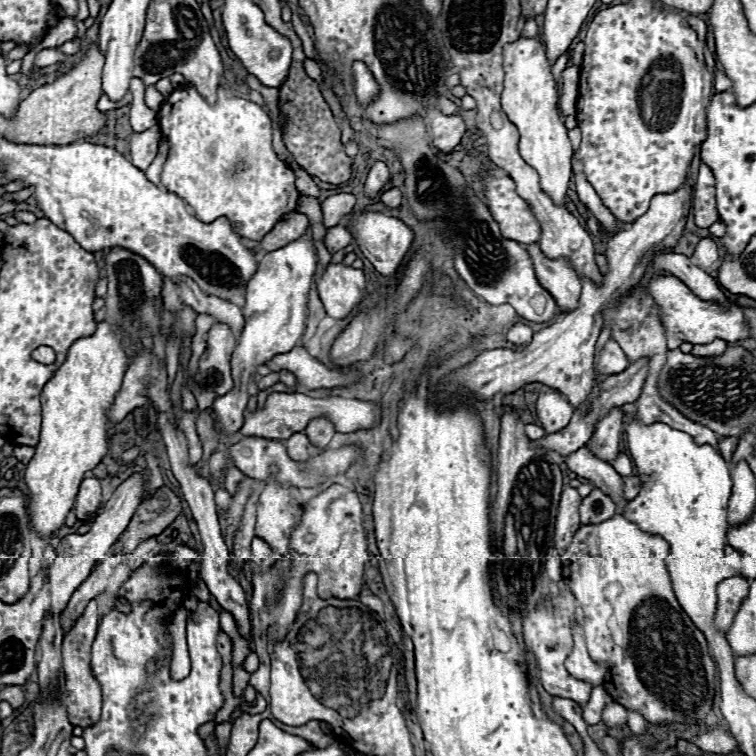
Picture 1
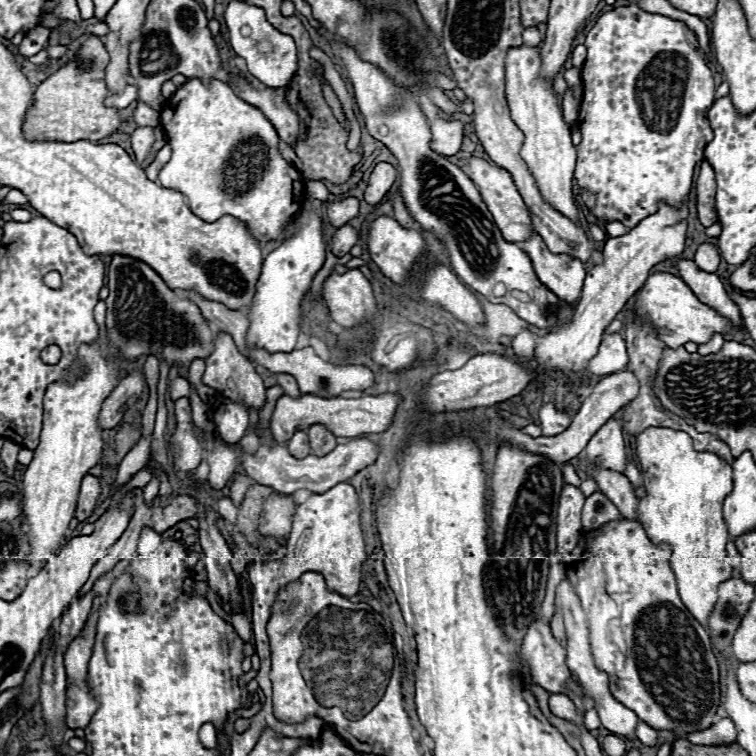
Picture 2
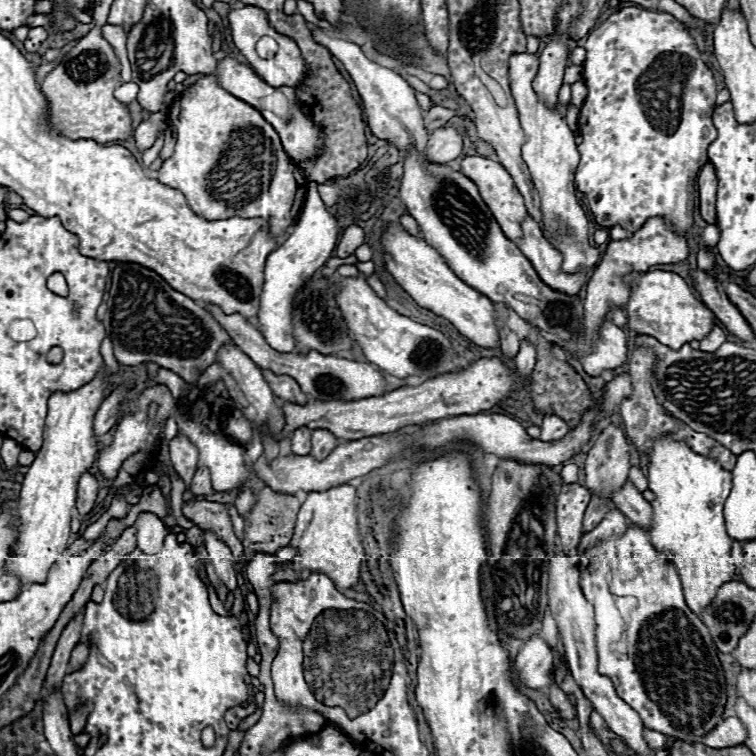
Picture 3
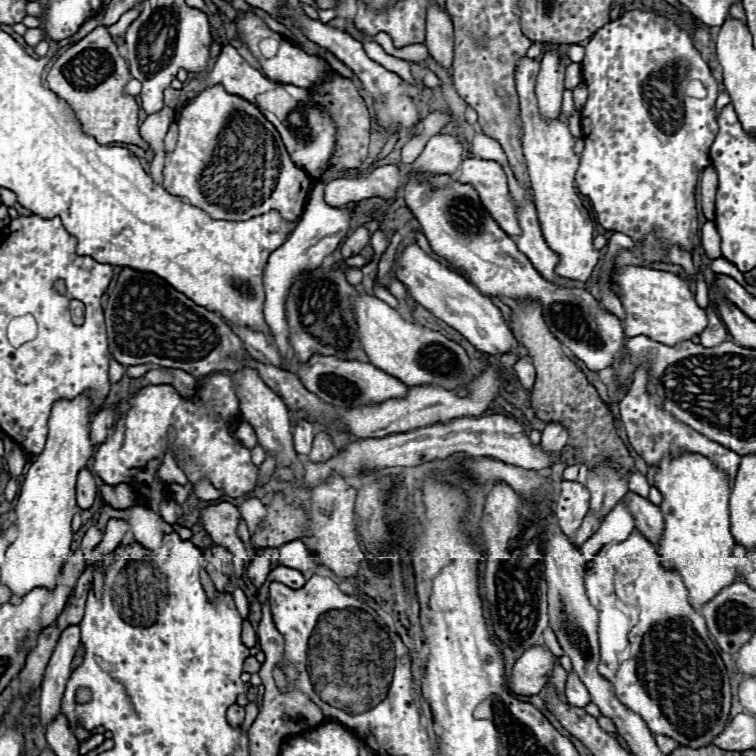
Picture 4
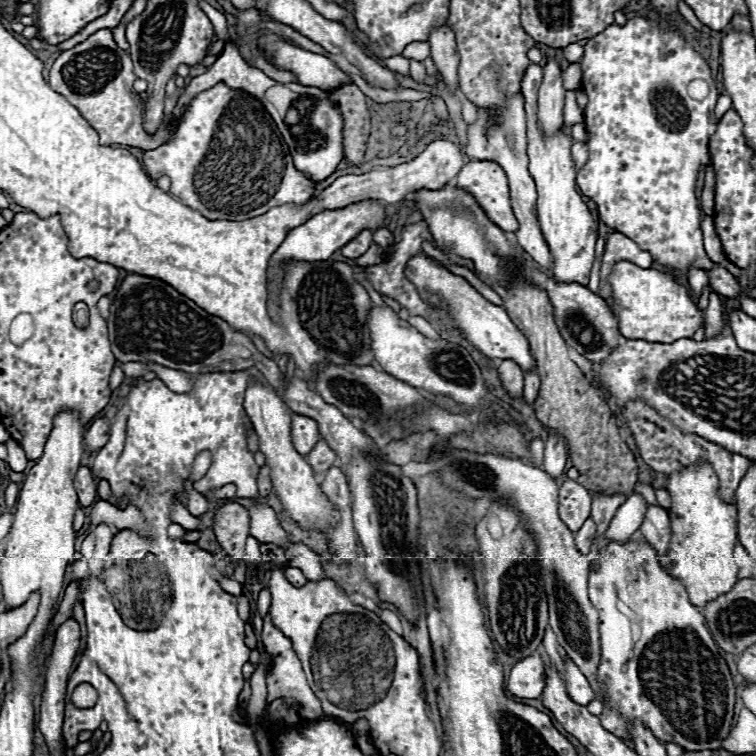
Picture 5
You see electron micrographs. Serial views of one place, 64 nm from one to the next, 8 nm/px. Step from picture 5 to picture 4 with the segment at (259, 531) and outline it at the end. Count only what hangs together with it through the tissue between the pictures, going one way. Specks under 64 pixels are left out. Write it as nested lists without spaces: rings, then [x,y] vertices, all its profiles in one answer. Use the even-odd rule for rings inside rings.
[[[248,496],[248,498],[238,506],[238,510],[240,510],[240,514],[242,514],[242,520],[246,520],[250,532],[254,532],[254,530],[258,528],[258,524],[260,524],[260,522],[264,520],[264,516],[266,516],[264,504],[262,504],[258,498],[254,498],[254,496]]]

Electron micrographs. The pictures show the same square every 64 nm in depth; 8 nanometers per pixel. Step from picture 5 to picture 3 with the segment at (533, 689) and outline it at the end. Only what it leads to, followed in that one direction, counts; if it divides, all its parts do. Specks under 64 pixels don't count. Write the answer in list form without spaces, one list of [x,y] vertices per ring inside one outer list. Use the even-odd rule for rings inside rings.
[[[540,634],[524,642],[524,648],[516,656],[516,668],[520,682],[528,688],[548,688],[560,684],[566,676],[562,654],[550,648]]]

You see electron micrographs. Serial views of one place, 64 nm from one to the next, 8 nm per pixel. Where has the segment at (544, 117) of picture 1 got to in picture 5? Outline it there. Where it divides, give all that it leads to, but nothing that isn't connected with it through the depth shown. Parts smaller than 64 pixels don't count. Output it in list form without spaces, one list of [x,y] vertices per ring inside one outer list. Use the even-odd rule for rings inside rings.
[[[528,64],[522,80],[520,80],[520,92],[526,102],[526,136],[528,136],[528,170],[530,176],[536,182],[538,192],[538,222],[542,228],[542,234],[552,250],[554,256],[554,280],[556,282],[578,282],[582,286],[588,284],[590,268],[594,264],[594,244],[596,244],[596,228],[588,206],[582,202],[582,194],[576,188],[576,166],[570,154],[570,148],[574,140],[566,134],[566,130],[558,130],[552,136],[546,136],[536,118],[536,92],[542,82],[542,66]]]

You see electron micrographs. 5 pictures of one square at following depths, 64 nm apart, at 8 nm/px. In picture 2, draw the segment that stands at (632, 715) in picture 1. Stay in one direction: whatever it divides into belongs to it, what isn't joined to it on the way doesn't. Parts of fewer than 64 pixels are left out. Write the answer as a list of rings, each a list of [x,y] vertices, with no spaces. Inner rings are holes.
[[[638,720],[638,724],[636,724],[636,736],[638,736],[638,740],[644,746],[654,746],[656,744],[656,738],[658,738],[656,730],[650,728],[650,726],[646,726],[646,722],[642,722],[642,720]]]

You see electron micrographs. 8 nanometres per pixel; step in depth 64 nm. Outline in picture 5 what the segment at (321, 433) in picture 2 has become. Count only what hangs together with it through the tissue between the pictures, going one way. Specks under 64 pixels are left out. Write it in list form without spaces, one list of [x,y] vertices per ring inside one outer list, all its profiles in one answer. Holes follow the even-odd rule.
[[[320,438],[320,440],[316,442],[316,446],[308,452],[306,458],[308,458],[310,466],[314,468],[314,472],[326,472],[326,470],[334,464],[336,454],[334,454],[334,450],[330,450],[330,446]]]

